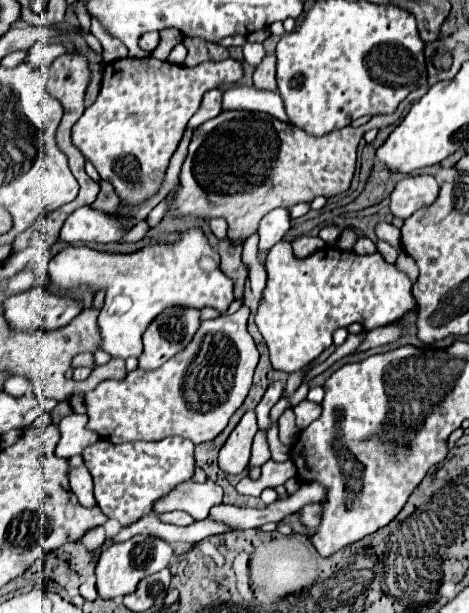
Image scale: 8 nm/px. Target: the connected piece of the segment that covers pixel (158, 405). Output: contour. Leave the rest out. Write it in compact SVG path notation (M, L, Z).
M241 306L235 314L223 314L213 320L205 320L201 322L189 346L175 354L171 360L167 360L161 368L151 372L143 372L141 368L137 368L133 372L127 372L125 380L121 382L115 380L101 382L95 390L85 394L85 406L89 416L87 428L99 432L99 436L111 440L111 444L125 444L133 440L149 442L163 440L167 436L189 438L193 444L213 440L219 432L225 430L229 418L243 404L251 388L253 370L259 362L259 350L247 330L249 314L251 314L249 308Z

